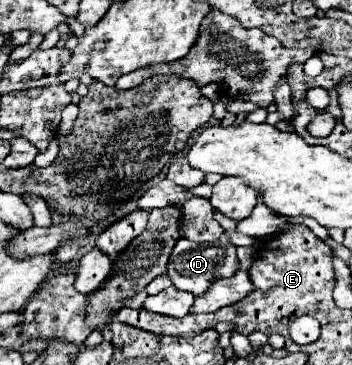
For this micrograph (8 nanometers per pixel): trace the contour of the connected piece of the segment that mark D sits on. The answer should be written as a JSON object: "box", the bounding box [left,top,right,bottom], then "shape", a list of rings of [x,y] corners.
{"box":[167,236,237,296],"shape":[[[221,236],[217,242],[209,242],[209,244],[179,238],[177,244],[173,246],[173,254],[169,256],[169,266],[167,266],[167,274],[169,274],[171,282],[173,282],[173,286],[177,290],[191,292],[193,296],[205,294],[205,290],[209,290],[209,286],[217,278],[233,276],[235,270],[237,270],[235,246],[231,244],[231,240],[227,236]]]}

